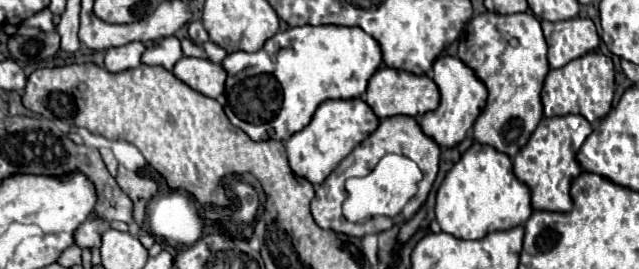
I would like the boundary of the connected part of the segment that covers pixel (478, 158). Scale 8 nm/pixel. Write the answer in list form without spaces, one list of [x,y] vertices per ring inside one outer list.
[[[477,141],[445,175],[435,205],[435,217],[441,229],[459,239],[481,239],[489,231],[519,227],[529,219],[531,211],[531,191],[513,175],[509,155]]]

